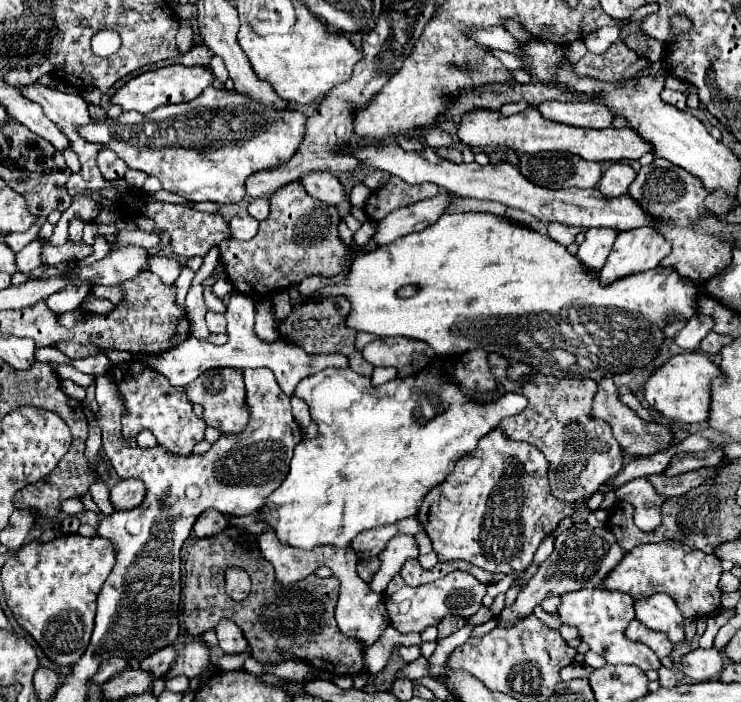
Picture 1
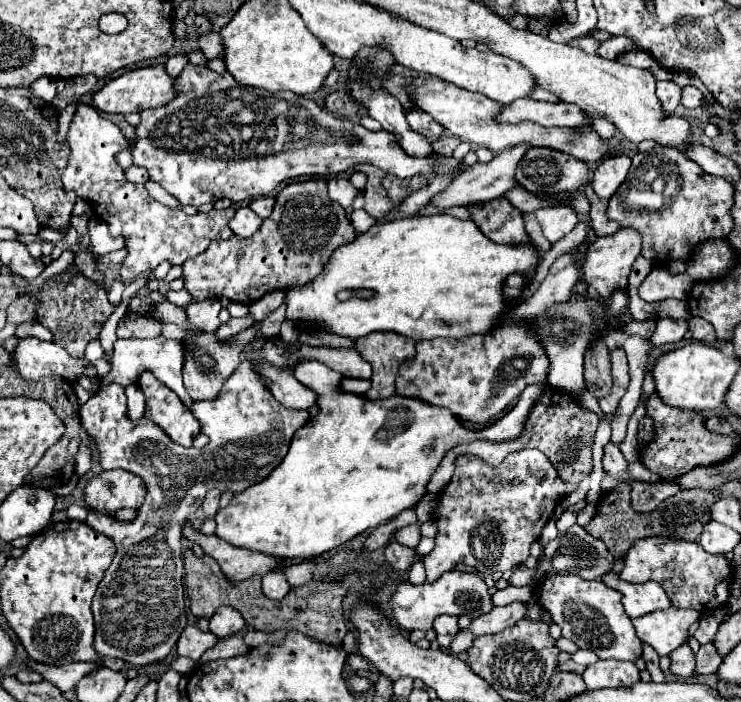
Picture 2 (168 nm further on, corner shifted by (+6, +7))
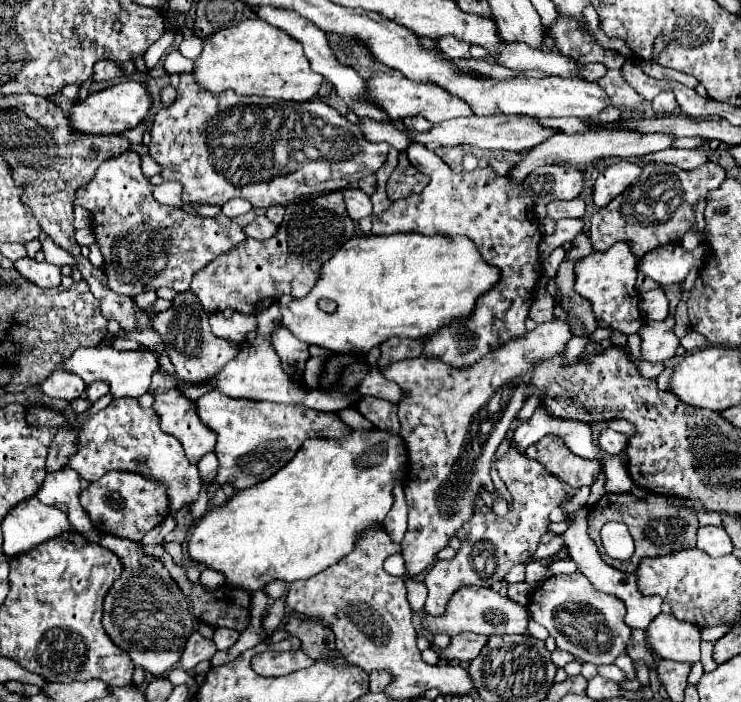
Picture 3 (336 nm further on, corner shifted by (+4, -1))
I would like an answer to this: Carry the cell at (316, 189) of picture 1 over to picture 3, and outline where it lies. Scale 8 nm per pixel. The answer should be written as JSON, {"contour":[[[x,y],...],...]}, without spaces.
{"contour":[[[347,188],[345,192],[345,206],[347,206],[347,212],[353,220],[361,220],[365,216],[371,216],[371,200],[365,192],[361,192],[359,188]]]}

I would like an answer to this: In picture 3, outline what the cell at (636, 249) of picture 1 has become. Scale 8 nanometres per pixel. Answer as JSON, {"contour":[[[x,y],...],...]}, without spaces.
{"contour":[[[615,242],[607,252],[593,252],[577,262],[575,266],[575,290],[587,298],[595,310],[595,316],[607,322],[613,330],[623,334],[635,334],[641,324],[643,316],[639,312],[639,294],[635,290],[637,278],[637,258],[631,254],[625,242]]]}

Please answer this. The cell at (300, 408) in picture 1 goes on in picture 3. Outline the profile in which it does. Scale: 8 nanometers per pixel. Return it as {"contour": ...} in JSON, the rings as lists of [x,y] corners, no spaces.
{"contour":[[[273,304],[273,306],[269,306],[267,310],[263,310],[261,314],[257,314],[255,338],[253,338],[251,342],[245,342],[245,344],[243,344],[239,356],[233,358],[231,362],[227,362],[225,368],[221,370],[221,374],[219,374],[213,382],[201,384],[201,386],[193,386],[193,384],[183,384],[183,382],[179,382],[181,392],[183,392],[189,400],[197,400],[199,396],[207,394],[209,390],[219,390],[219,392],[223,392],[223,394],[227,394],[227,396],[231,396],[231,398],[251,398],[251,400],[265,400],[265,402],[293,404],[293,406],[299,404],[299,406],[307,406],[307,408],[321,410],[321,412],[339,412],[339,410],[343,410],[343,408],[353,406],[353,400],[355,400],[355,398],[349,396],[349,394],[343,394],[343,392],[327,392],[327,390],[307,390],[307,388],[303,388],[301,384],[295,384],[295,380],[291,380],[291,378],[283,372],[283,368],[281,368],[281,364],[279,364],[279,356],[275,356],[275,348],[271,348],[271,328],[277,328],[279,324],[281,324],[281,308],[279,308],[279,304]]]}

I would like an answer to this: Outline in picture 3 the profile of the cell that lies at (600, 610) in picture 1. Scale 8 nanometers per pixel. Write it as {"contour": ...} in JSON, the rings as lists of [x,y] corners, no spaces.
{"contour":[[[581,572],[555,574],[541,582],[531,596],[529,610],[533,620],[549,630],[557,640],[557,648],[571,652],[583,662],[613,664],[617,656],[627,652],[631,640],[631,628],[623,622],[625,608],[615,596],[603,594],[593,588],[593,584]]]}

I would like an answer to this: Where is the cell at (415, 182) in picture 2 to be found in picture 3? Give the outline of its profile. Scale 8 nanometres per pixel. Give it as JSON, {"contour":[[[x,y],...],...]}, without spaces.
{"contour":[[[405,154],[399,156],[399,164],[395,166],[389,182],[387,182],[387,196],[389,200],[401,200],[411,194],[419,194],[429,184],[429,178],[423,176],[417,168],[409,164]]]}

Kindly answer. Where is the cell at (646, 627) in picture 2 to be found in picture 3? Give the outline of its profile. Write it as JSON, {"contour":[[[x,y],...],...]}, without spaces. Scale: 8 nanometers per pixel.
{"contour":[[[659,614],[645,630],[653,652],[665,660],[689,662],[699,660],[699,628],[695,624],[677,620],[671,614]]]}

